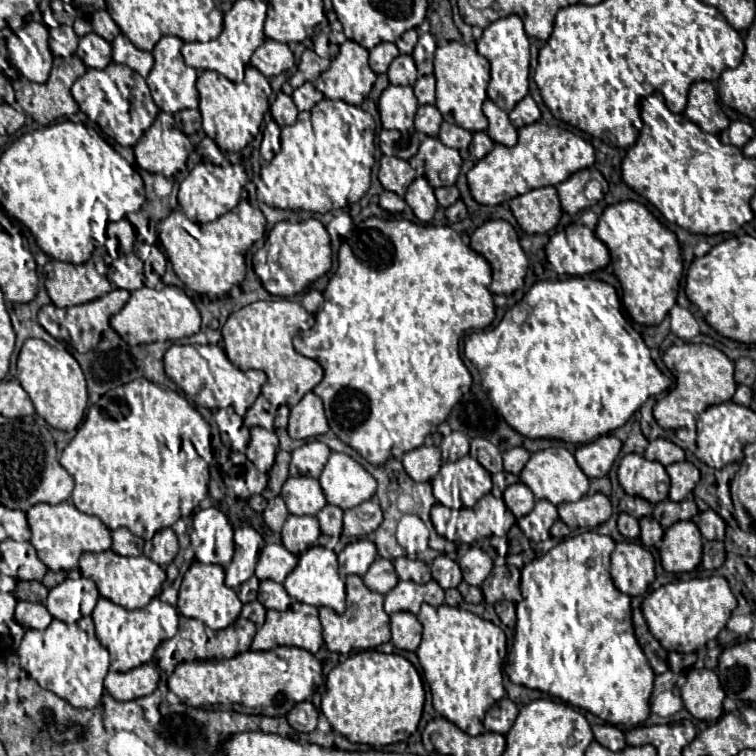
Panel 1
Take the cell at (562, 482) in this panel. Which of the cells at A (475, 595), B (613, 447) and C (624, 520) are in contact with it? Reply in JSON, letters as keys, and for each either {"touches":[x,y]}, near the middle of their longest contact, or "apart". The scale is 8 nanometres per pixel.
{"A":"apart","B":{"touches":[581,468]},"C":"apart"}

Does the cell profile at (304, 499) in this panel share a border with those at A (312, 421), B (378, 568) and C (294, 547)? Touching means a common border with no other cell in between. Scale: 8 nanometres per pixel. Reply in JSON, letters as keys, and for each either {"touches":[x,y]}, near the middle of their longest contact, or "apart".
{"A":"apart","B":"apart","C":{"touches":[303,514]}}

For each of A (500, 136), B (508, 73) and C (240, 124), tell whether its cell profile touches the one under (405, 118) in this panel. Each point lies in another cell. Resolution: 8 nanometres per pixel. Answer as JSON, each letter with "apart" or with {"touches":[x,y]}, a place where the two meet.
{"A":"apart","B":"apart","C":"apart"}

